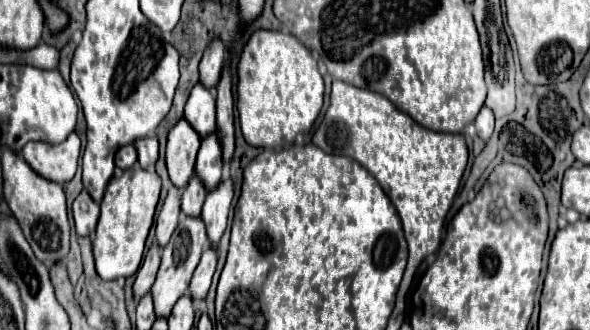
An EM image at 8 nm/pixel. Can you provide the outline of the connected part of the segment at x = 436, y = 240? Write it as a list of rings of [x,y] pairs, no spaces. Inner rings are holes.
[[[334,81],[326,119],[316,129],[312,143],[320,147],[324,153],[344,155],[344,157],[358,161],[362,167],[366,167],[376,177],[376,181],[380,183],[380,187],[384,189],[384,193],[390,197],[392,205],[396,207],[402,227],[404,227],[404,237],[408,241],[408,265],[406,265],[404,279],[402,279],[400,293],[398,293],[398,301],[404,303],[416,269],[420,267],[424,259],[434,255],[440,247],[442,227],[454,203],[454,197],[458,195],[460,181],[462,181],[462,175],[468,163],[468,147],[466,147],[464,137],[448,135],[448,133],[434,133],[430,129],[424,129],[416,121],[412,121],[406,113],[398,111],[386,97],[372,93],[372,91],[362,91],[342,81]]]

